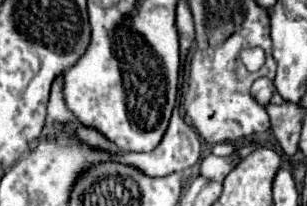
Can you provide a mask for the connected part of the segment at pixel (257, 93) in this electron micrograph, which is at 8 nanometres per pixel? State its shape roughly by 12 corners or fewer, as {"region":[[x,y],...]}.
{"region":[[267,77],[253,83],[251,95],[259,105],[269,105],[275,85]]}

